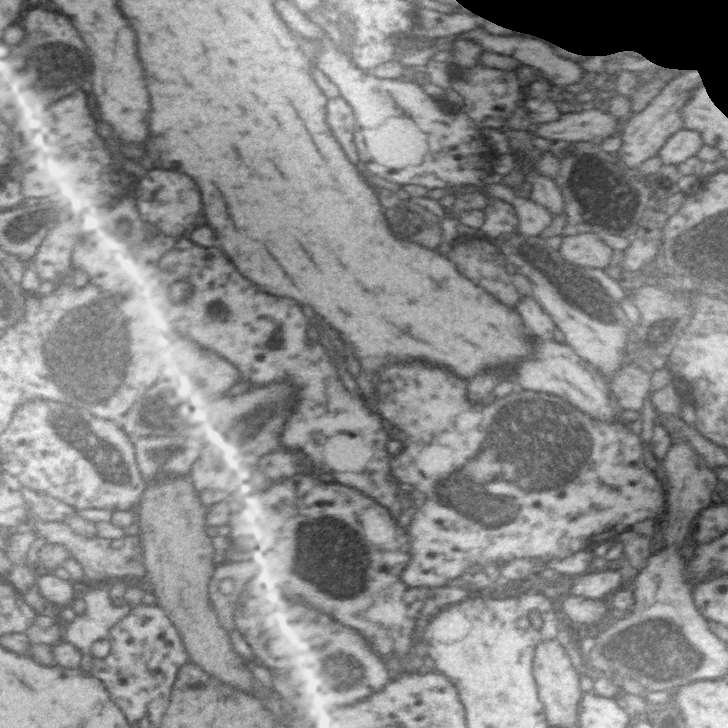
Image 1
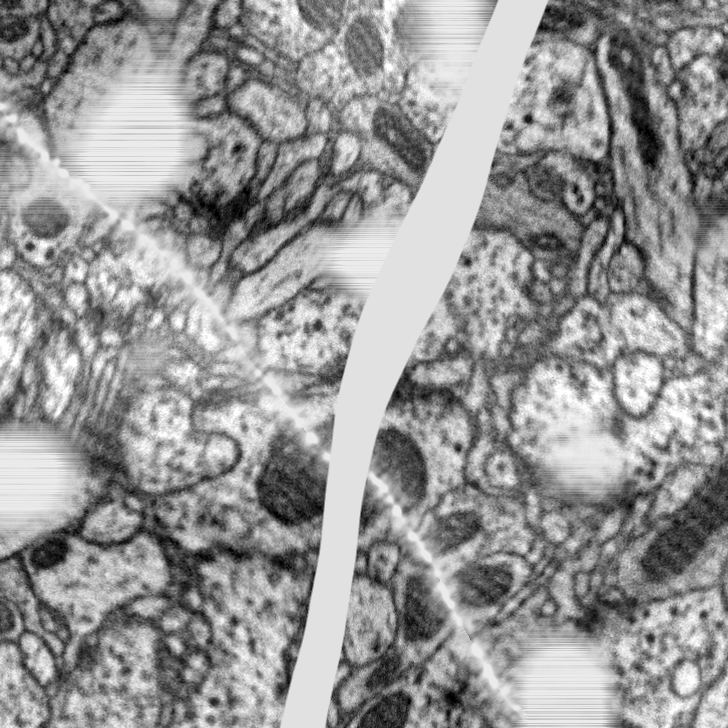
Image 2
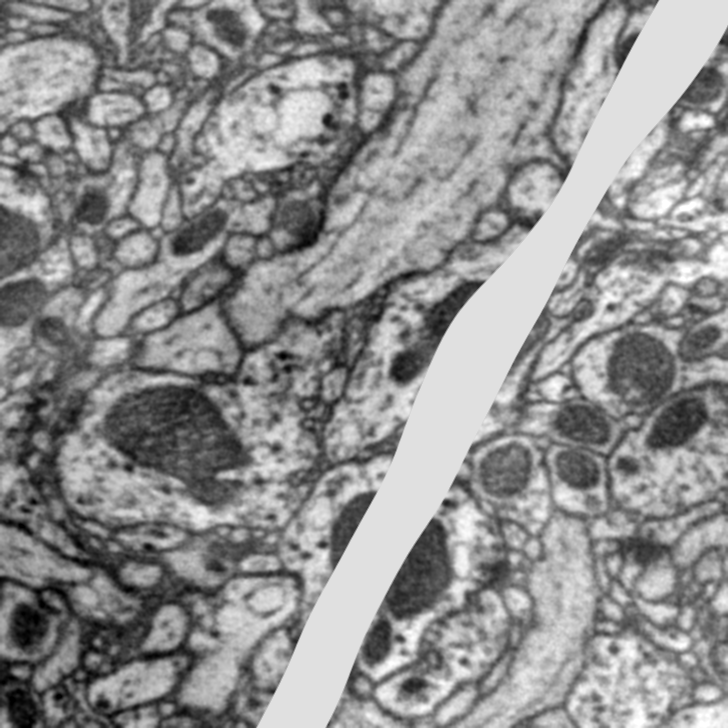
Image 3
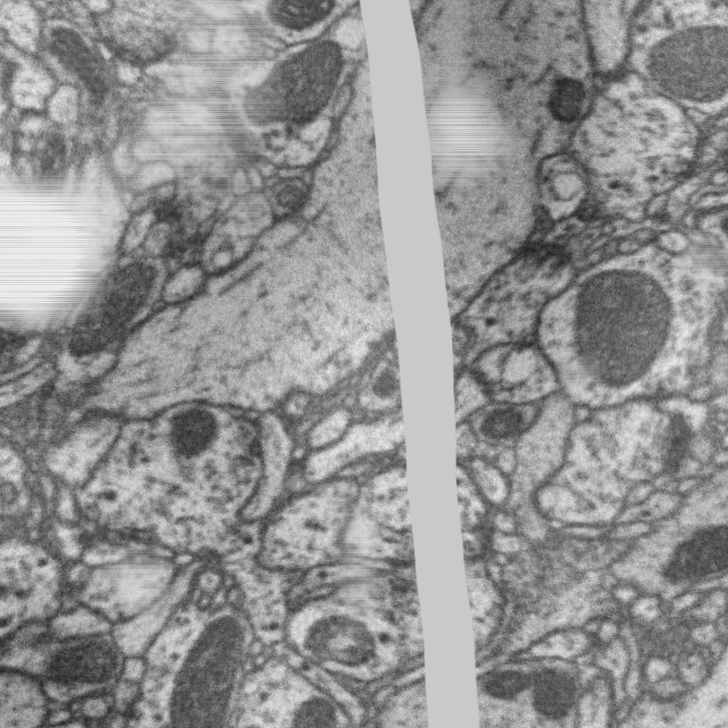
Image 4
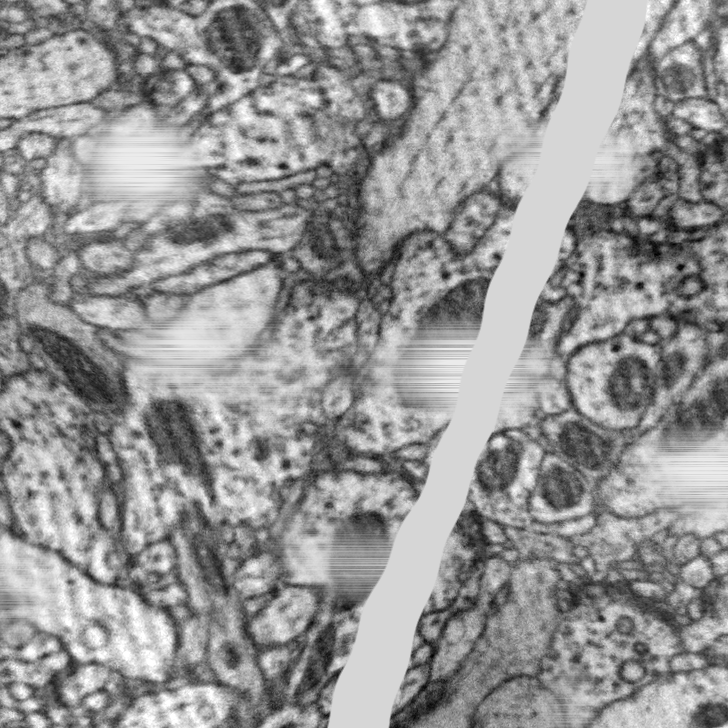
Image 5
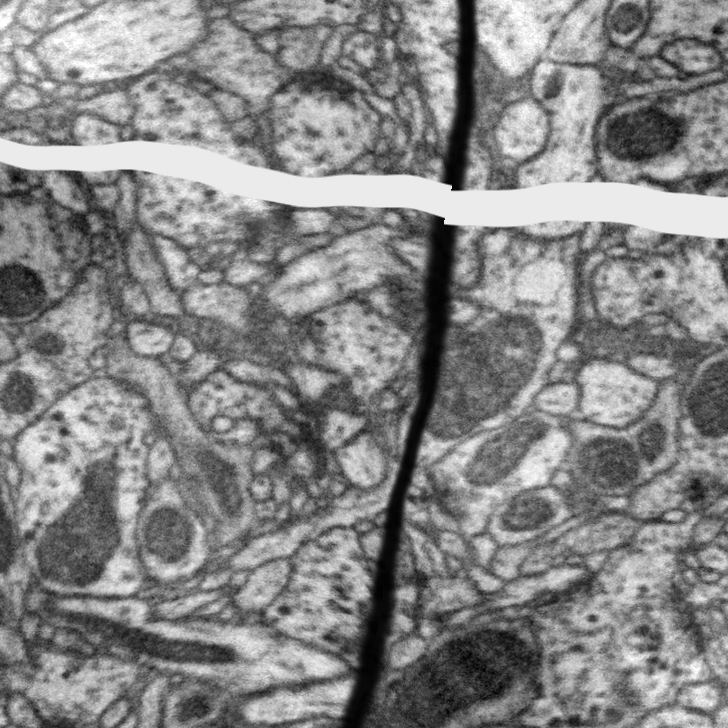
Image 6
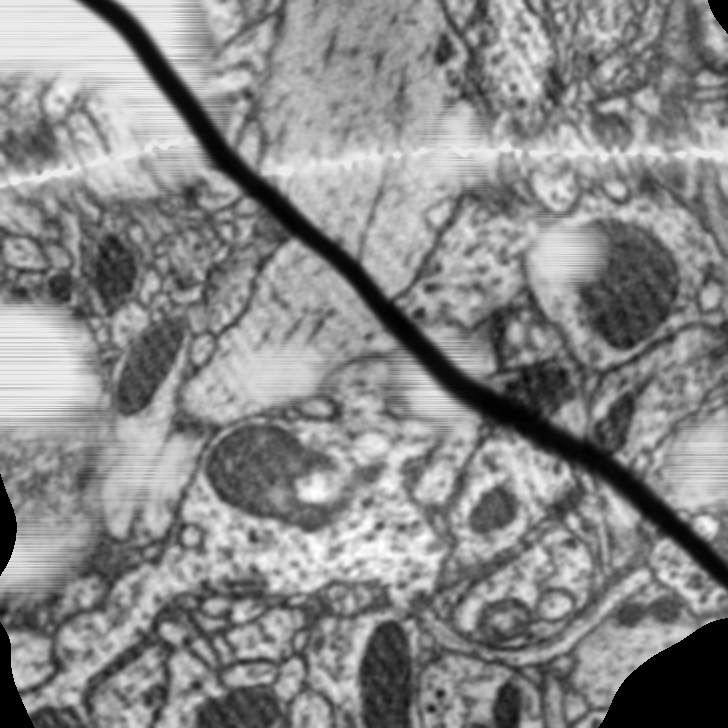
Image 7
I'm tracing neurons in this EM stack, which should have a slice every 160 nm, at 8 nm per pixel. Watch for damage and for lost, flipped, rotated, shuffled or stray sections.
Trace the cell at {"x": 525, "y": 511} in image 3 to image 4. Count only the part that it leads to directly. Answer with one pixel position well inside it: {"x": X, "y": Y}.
{"x": 494, "y": 487}

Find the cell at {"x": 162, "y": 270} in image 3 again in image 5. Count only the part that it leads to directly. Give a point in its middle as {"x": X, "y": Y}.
{"x": 221, "y": 229}

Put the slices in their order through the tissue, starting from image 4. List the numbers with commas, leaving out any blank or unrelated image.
4, 7, 1, 3, 5, 2, 6

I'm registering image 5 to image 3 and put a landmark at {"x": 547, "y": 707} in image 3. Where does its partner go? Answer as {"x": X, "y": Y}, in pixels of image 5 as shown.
{"x": 519, "y": 671}

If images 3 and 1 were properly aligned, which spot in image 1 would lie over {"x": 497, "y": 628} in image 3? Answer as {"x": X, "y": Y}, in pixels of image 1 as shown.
{"x": 250, "y": 598}

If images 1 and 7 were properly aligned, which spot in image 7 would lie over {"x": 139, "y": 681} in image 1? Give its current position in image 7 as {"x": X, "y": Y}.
{"x": 709, "y": 585}

